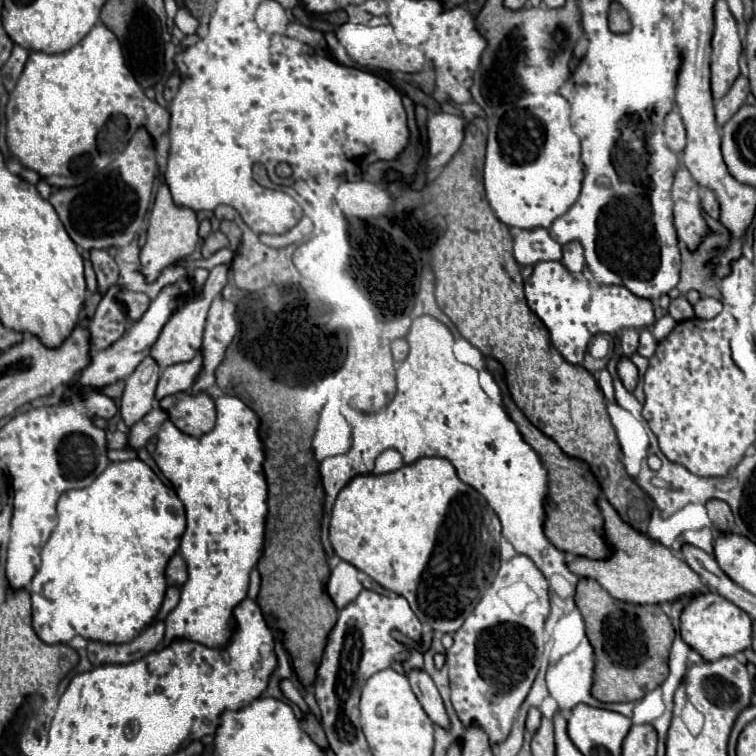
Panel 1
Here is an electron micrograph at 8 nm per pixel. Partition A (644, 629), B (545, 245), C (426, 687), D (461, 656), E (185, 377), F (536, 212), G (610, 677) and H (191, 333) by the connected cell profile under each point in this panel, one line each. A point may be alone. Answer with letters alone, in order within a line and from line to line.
A G
B
C
D
E
F
H

